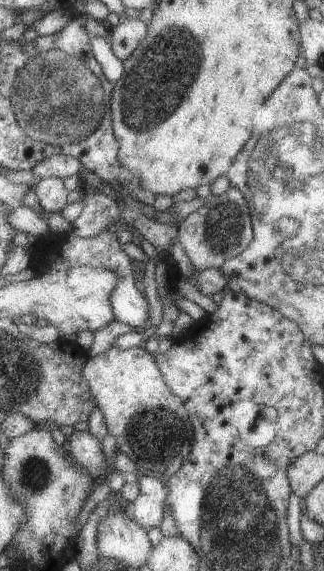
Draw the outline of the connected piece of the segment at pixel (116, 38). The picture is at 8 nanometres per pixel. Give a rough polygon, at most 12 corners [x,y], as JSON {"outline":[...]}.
{"outline":[[139,18],[108,27],[113,53],[124,62],[146,34]]}

